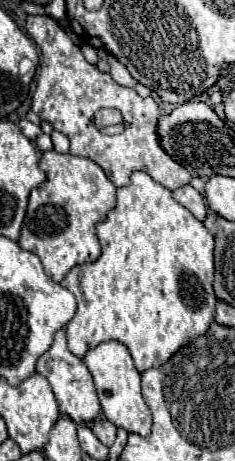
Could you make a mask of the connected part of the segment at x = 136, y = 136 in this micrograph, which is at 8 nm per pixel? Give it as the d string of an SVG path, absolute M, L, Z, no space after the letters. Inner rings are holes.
M28 16L26 32L42 52L40 78L32 98L32 110L54 130L68 136L72 156L84 156L94 160L118 188L128 186L130 174L136 170L146 172L154 182L170 190L190 184L190 172L172 158L168 158L168 154L160 150L160 142L156 142L154 122L160 116L160 106L152 96L142 98L132 88L116 84L110 74L104 74L96 66L88 64L82 56L82 50L68 38L68 34L54 18ZM100 108L116 108L122 112L124 120L128 120L122 134L106 136L96 130L90 118Z

